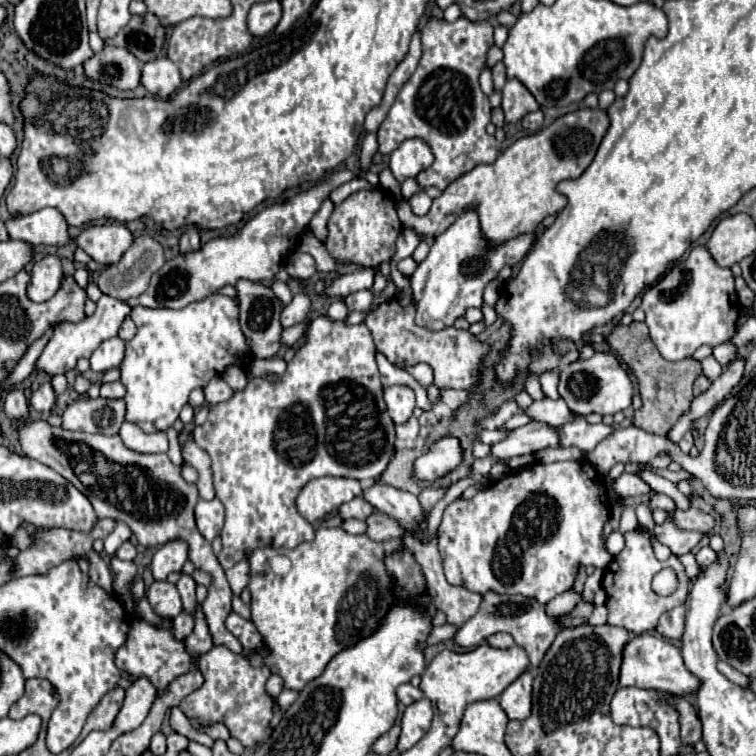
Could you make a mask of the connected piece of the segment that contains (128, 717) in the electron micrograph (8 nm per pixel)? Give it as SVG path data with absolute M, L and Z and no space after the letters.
M138 678L126 690L124 704L122 704L114 724L110 726L110 730L102 730L102 732L98 732L98 736L120 736L124 732L138 728L144 722L144 718L148 716L154 700L156 700L156 688L146 678Z

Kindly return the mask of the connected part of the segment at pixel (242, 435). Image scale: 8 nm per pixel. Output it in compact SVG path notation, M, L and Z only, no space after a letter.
M318 316L314 318L304 334L304 342L302 346L296 350L294 358L288 362L286 372L276 380L270 382L266 378L254 378L248 382L248 386L242 392L236 392L230 400L216 404L210 408L208 420L202 426L194 428L194 440L200 448L204 448L210 458L212 458L212 472L214 472L214 488L216 488L216 496L218 500L224 504L226 510L226 524L222 528L222 542L224 548L218 554L218 562L224 570L232 568L238 560L246 558L248 552L256 550L256 548L296 548L302 542L310 542L314 538L314 528L312 524L308 524L296 510L296 496L300 494L300 490L306 486L308 480L318 478L318 476L342 476L342 478L354 478L354 480L374 480L380 478L382 472L386 470L388 462L394 456L394 442L396 442L396 432L394 432L394 422L390 420L390 416L386 414L386 404L382 398L382 384L380 384L380 374L376 368L376 348L372 342L372 334L366 328L366 324L346 324L340 320L330 320L328 316Z

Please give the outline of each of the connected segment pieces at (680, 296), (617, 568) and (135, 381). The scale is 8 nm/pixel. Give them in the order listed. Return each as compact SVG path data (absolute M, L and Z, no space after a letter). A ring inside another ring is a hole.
M696 246L684 260L676 262L662 276L662 280L658 280L654 286L650 286L642 294L642 304L640 306L646 314L644 324L650 330L652 342L656 344L658 352L670 362L684 360L684 358L692 356L694 350L702 344L718 346L718 344L730 340L734 330L736 330L736 320L740 316L738 298L736 298L736 292L734 292L734 276L730 272L730 268L718 268L718 264L714 264L710 252L704 246Z
M640 530L626 532L624 538L626 538L626 548L618 556L614 556L614 560L608 564L602 578L602 588L606 592L606 608L608 608L608 620L606 622L612 626L622 626L634 634L644 634L644 632L650 632L658 626L658 620L664 612L668 612L670 608L674 608L678 604L684 604L688 590L690 590L690 578L686 576L684 566L680 564L680 560L676 556L670 556L668 560L660 562L654 556L650 540ZM668 566L676 570L680 586L674 594L662 598L662 596L652 592L650 582L652 582L654 574L658 574L662 568L668 568Z
M212 294L182 310L134 306L130 318L138 332L126 342L126 356L120 364L122 384L126 386L126 420L148 434L166 432L188 402L190 392L206 386L228 364L248 368L252 362L250 348L238 324L238 304L228 296Z

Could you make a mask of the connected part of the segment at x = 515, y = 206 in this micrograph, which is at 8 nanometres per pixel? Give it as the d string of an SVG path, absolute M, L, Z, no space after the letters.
M580 108L554 120L548 128L532 136L516 140L506 148L496 162L480 164L468 174L454 180L440 198L434 200L426 216L416 216L406 200L396 202L396 212L402 224L412 228L418 236L438 236L450 226L460 212L476 210L480 226L492 244L502 244L526 232L534 232L536 226L550 214L558 214L566 206L566 196L556 192L556 184L566 178L578 178L594 160L600 140L608 130L608 114L600 108Z

